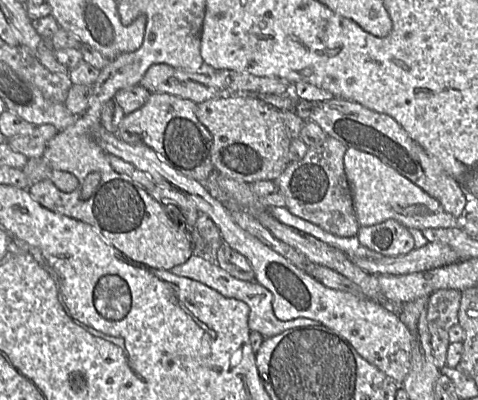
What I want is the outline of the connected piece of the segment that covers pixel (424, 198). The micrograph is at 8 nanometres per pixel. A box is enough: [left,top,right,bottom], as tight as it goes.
[344,148,461,230]

